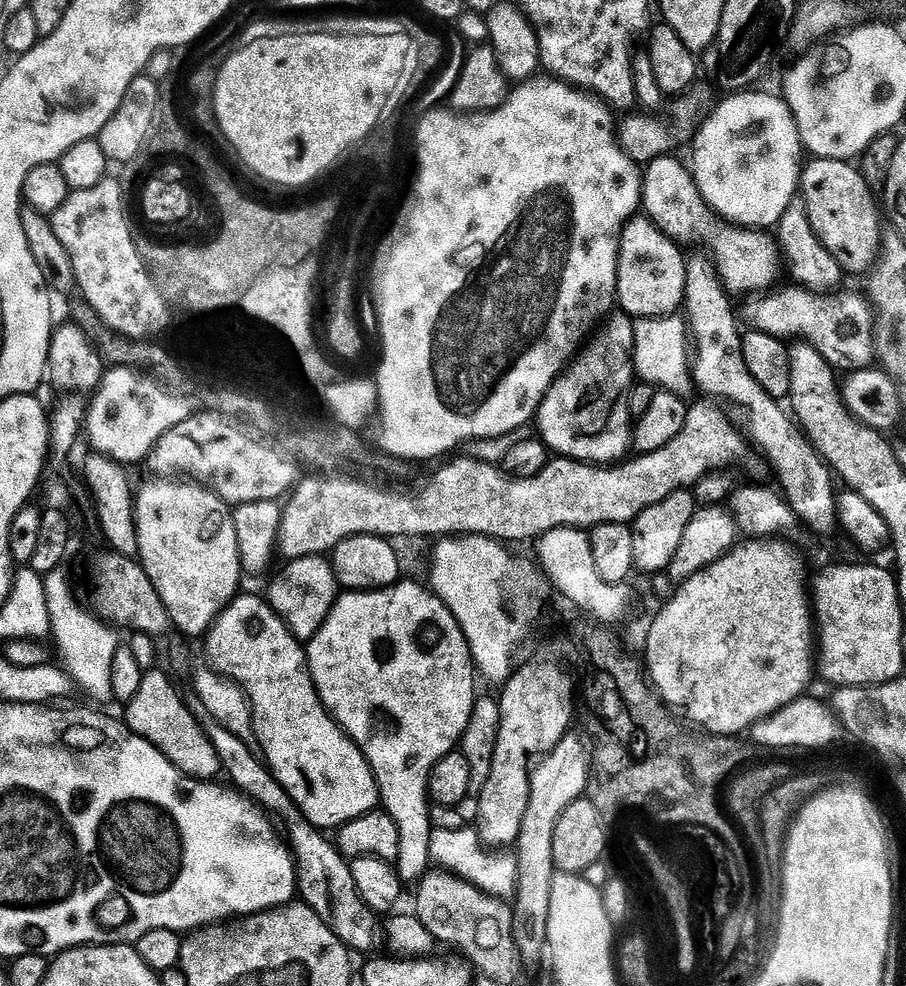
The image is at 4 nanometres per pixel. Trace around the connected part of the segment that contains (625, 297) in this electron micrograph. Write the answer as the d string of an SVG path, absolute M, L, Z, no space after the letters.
M637 214L625 224L620 235L620 257L618 258L618 270L616 271L616 299L619 307L633 318L655 318L658 316L670 316L679 313L685 307L684 291L686 290L687 263L686 256L680 253L681 245L672 237L666 235L658 225L652 223L647 215Z

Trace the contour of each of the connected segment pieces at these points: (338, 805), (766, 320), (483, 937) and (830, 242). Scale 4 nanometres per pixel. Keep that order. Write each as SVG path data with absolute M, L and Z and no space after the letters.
M237 595L207 633L207 659L221 676L239 684L248 695L252 706L252 724L256 727L263 759L272 769L276 781L300 808L300 813L318 829L338 830L342 825L373 811L381 803L376 774L359 746L321 702L308 669L305 645L292 637L292 631L280 621L280 615L271 608L267 599L244 595Z
M799 286L787 287L777 287L767 294L749 295L745 299L748 301L739 305L739 319L744 324L748 323L747 327L751 331L770 334L785 342L801 338L805 343L814 346L818 354L822 354L822 358L826 358L826 362L837 370L864 370L871 365L868 363L876 360L874 313L863 295L817 296Z
M425 872L419 888L414 908L415 916L441 945L453 944L465 961L471 956L478 956L478 950L495 948L497 942L506 940L512 933L512 908L504 905L507 903L480 891L449 872Z
M812 158L803 165L800 174L799 195L810 214L814 234L830 250L830 254L845 273L867 273L875 265L882 243L880 216L876 213L873 189L869 188L863 171L847 160Z

